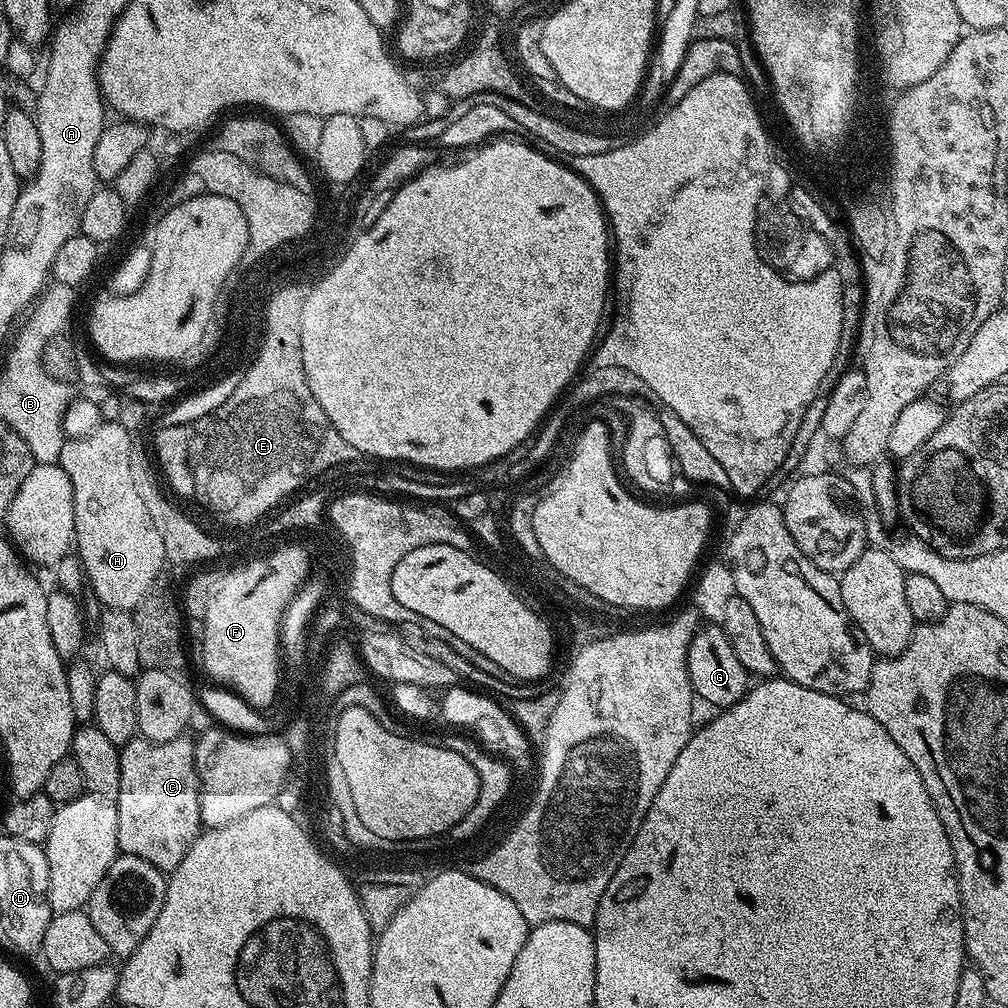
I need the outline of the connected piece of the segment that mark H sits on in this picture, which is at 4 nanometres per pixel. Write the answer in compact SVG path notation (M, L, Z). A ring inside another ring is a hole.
M102 422L84 437L65 439L58 461L73 483L74 548L84 562L90 592L92 588L104 608L120 608L124 612L132 612L153 591L156 568L160 568L162 558L162 537L156 536L154 518L150 518L150 510L146 510L144 493L134 471L132 440L133 433L119 423Z

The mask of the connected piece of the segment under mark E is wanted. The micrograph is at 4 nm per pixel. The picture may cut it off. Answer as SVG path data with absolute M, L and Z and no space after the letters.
M289 288L272 300L269 311L268 340L254 368L245 368L242 382L235 387L230 398L222 402L212 413L184 425L157 427L155 463L159 471L168 475L168 484L185 501L200 497L205 504L222 512L229 519L251 520L259 516L264 508L275 503L284 492L293 488L299 493L303 484L311 485L316 477L325 475L327 468L348 464L358 456L356 448L338 434L338 430L326 418L326 410L318 406L318 398L308 385L306 370L300 364L299 321L303 307L304 292L300 288Z

